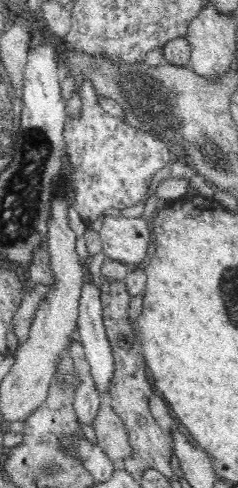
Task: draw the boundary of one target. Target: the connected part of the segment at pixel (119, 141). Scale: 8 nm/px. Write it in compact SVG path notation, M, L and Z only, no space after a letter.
M90 80L84 82L81 100L80 119L67 119L63 129L64 155L70 164L72 205L89 224L108 209L122 212L140 203L149 195L153 177L168 163L170 152L166 143L151 130L135 129L109 115L100 105L100 98Z

